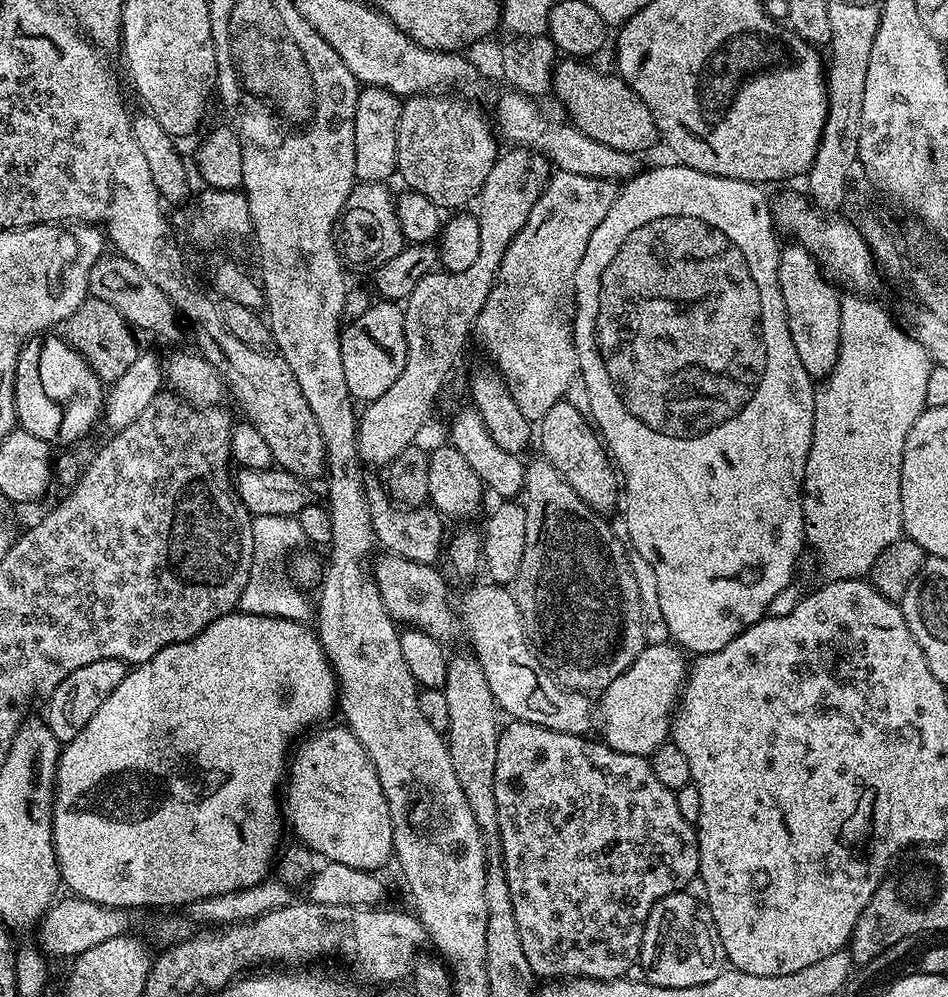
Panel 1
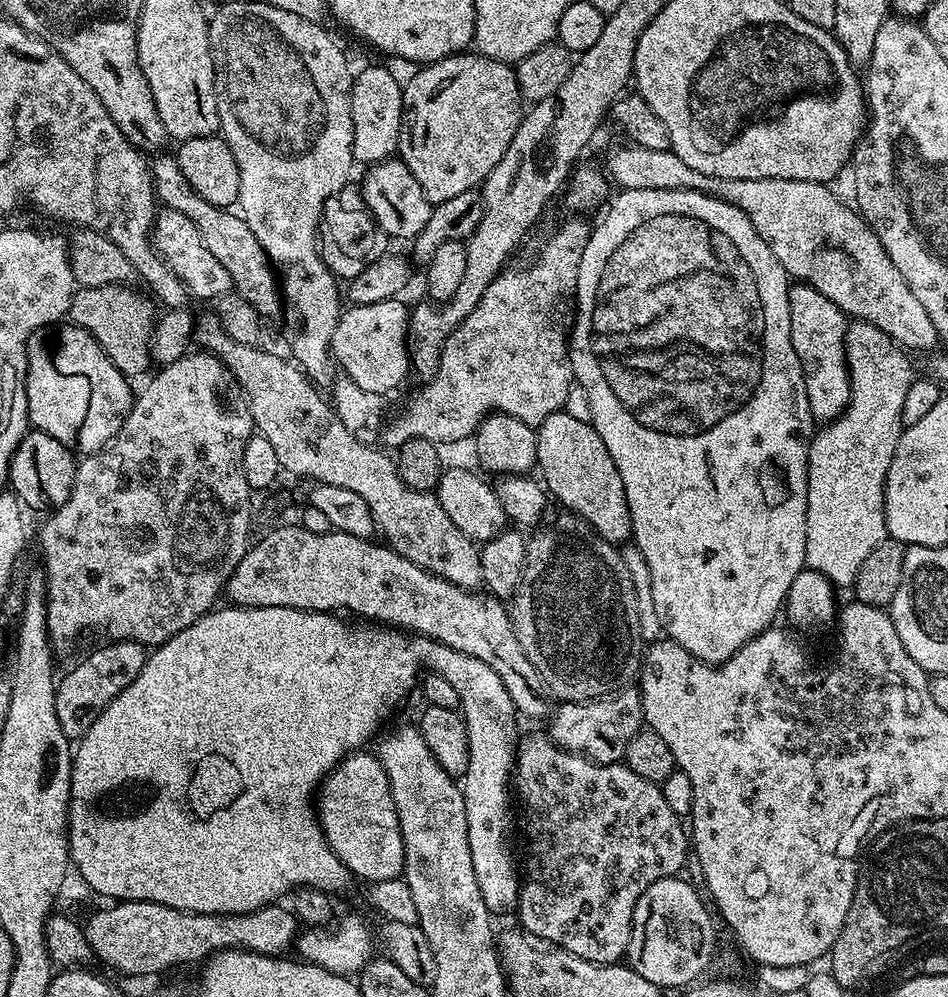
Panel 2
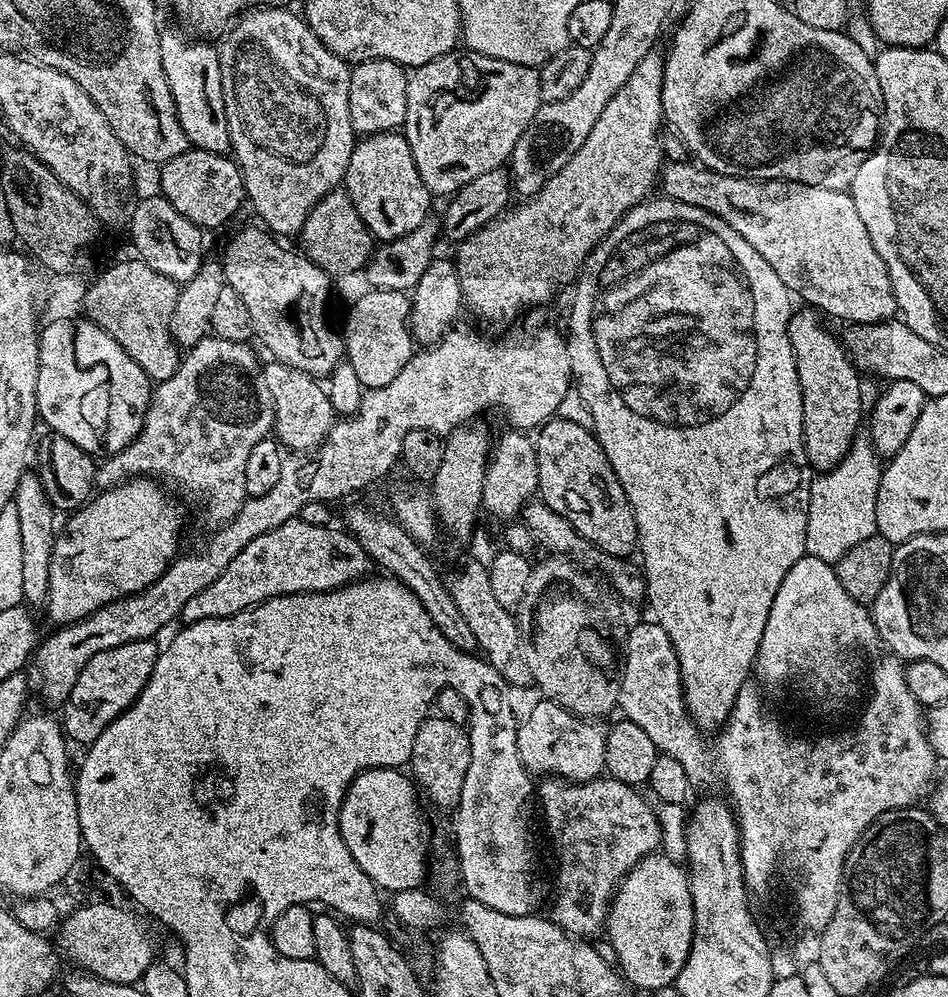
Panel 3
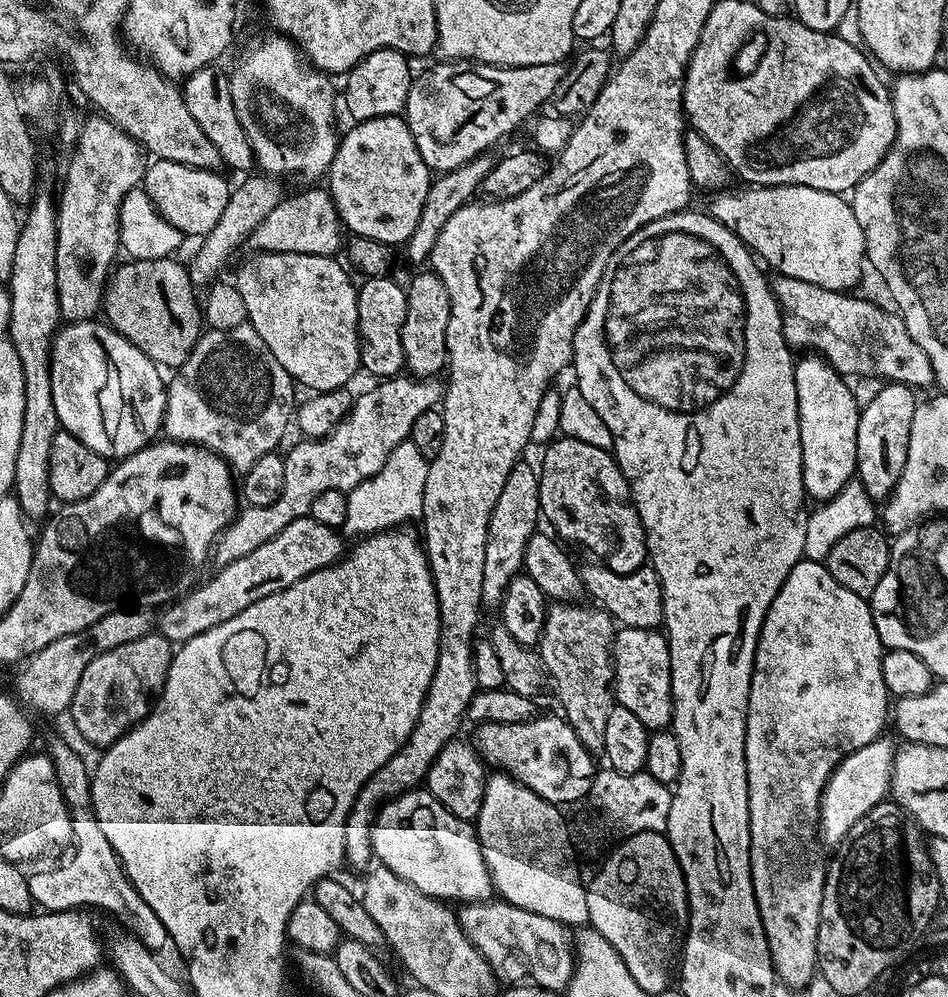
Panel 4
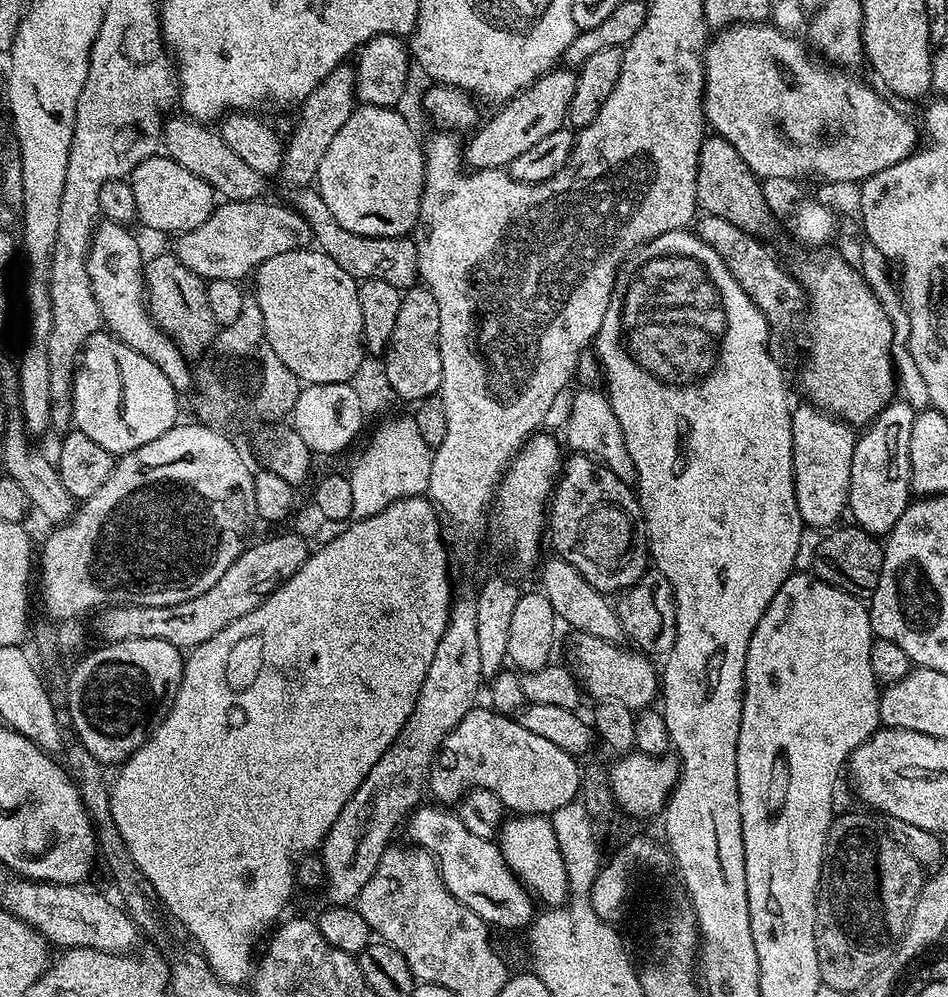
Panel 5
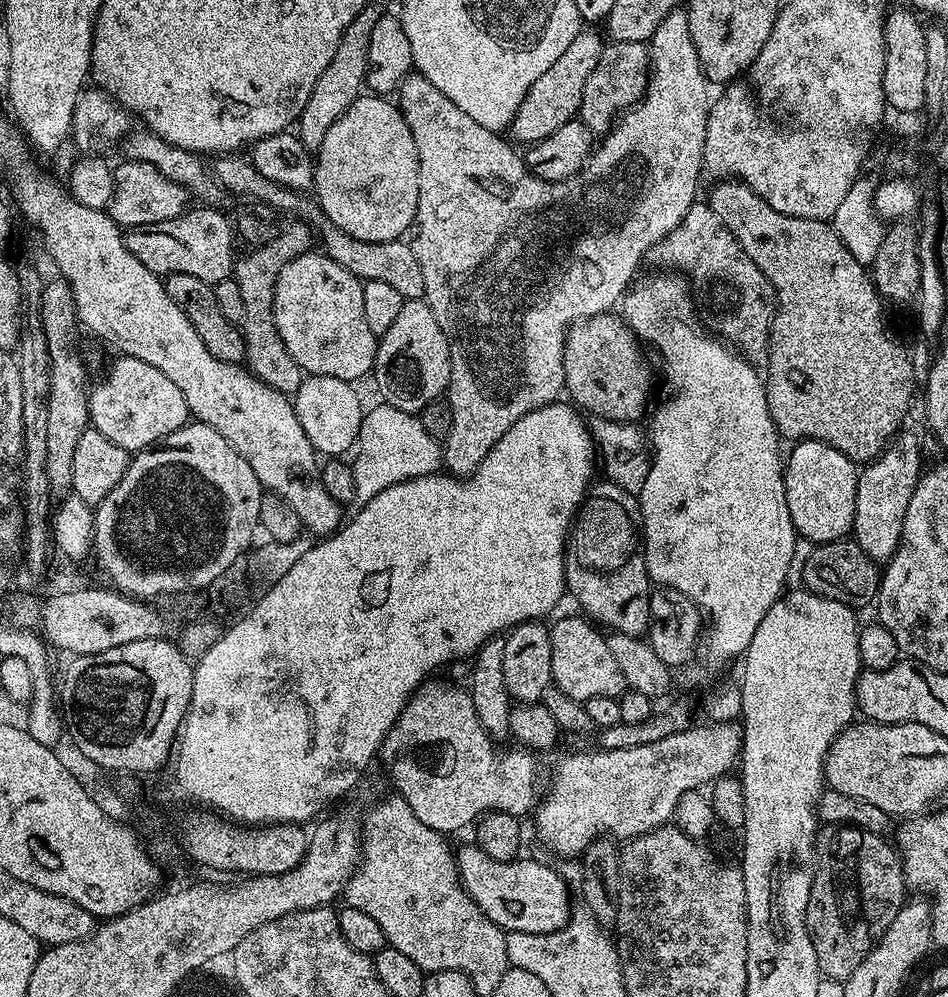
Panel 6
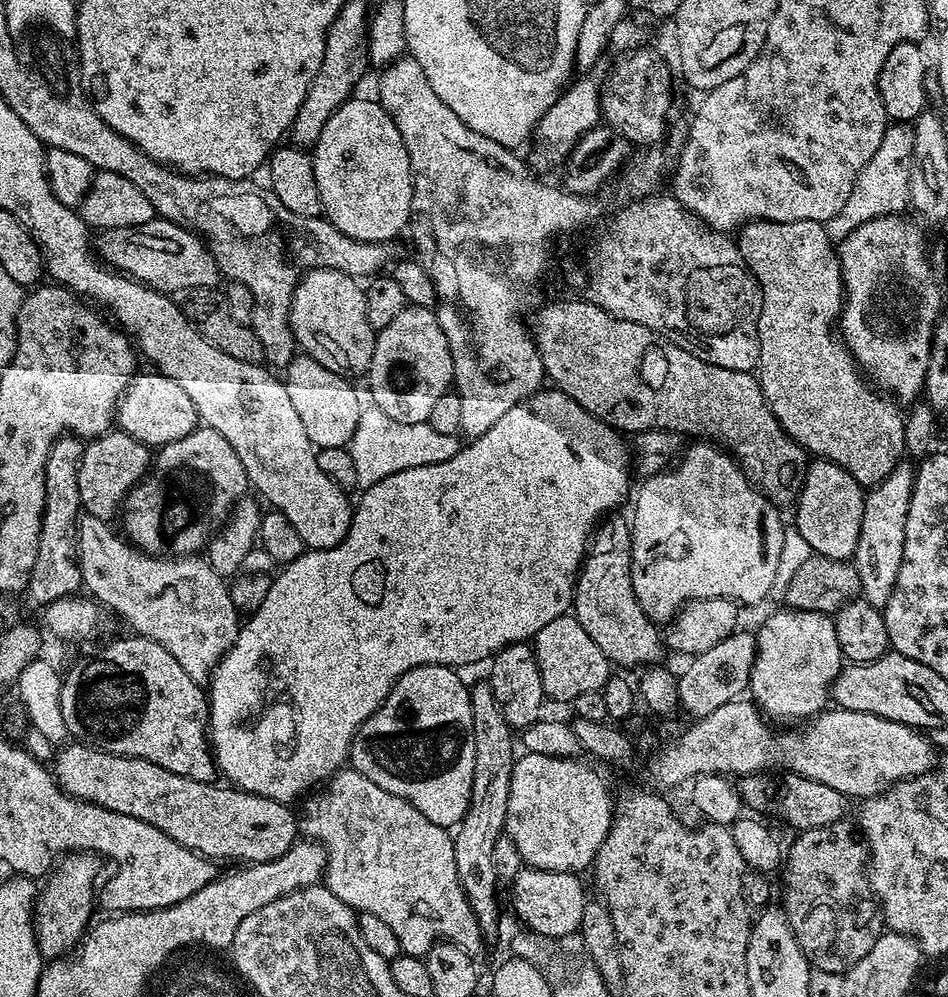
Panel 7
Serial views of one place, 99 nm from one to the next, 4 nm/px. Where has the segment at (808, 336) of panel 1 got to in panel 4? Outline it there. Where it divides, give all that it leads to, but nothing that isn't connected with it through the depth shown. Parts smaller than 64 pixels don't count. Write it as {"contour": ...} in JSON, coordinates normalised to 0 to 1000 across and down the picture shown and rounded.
{"contour":[[[848,355],[839,362],[838,383],[842,395],[842,419],[846,439],[846,483],[858,503],[878,502],[903,477],[905,423],[909,410],[893,380],[868,357]]]}

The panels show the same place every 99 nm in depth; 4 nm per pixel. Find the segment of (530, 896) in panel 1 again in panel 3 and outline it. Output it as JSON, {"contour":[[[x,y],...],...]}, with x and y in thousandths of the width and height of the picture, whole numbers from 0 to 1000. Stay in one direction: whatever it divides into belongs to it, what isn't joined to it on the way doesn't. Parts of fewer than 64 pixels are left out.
{"contour":[[[574,780],[568,786],[568,810],[574,813],[574,826],[578,829],[578,839],[582,842],[582,851],[586,854],[586,896],[581,896],[580,907],[582,903],[582,915],[580,915],[581,923],[589,928],[593,933],[597,933],[602,939],[610,939],[613,941],[629,941],[629,939],[638,934],[641,925],[641,913],[646,910],[646,901],[650,898],[650,893],[654,886],[658,884],[659,879],[662,878],[675,863],[689,858],[697,850],[698,847],[698,831],[696,828],[696,819],[691,809],[687,810],[684,807],[685,799],[678,798],[674,789],[666,786],[657,786],[645,780],[630,780],[627,782],[613,782],[604,784],[601,782],[592,782],[590,780]]]}

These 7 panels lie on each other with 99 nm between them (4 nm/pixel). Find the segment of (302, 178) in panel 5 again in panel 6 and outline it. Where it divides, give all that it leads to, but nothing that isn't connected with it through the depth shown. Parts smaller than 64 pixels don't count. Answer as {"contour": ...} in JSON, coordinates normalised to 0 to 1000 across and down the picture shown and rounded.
{"contour":[[[389,2],[365,26],[361,38],[357,42],[357,50],[352,50],[352,58],[348,58],[348,66],[340,70],[340,78],[331,82],[331,90],[323,102],[314,121],[314,135],[316,141],[326,150],[336,149],[340,138],[344,138],[344,130],[365,114],[369,105],[385,91],[386,70],[388,69],[388,59],[390,58],[390,33],[395,30],[395,22],[406,15],[407,8],[397,2]]]}

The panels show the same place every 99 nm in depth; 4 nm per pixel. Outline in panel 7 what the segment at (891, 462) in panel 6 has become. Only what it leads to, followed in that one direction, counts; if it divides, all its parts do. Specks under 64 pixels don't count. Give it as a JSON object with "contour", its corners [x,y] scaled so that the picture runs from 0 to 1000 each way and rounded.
{"contour":[[[949,463],[932,482],[917,488],[911,498],[909,532],[905,532],[901,565],[905,572],[907,598],[918,604],[918,608],[929,612],[935,608],[939,596],[943,596],[943,584],[947,584],[947,571],[951,569],[956,516],[960,512],[960,499],[966,482],[966,469],[961,464],[958,465]]]}

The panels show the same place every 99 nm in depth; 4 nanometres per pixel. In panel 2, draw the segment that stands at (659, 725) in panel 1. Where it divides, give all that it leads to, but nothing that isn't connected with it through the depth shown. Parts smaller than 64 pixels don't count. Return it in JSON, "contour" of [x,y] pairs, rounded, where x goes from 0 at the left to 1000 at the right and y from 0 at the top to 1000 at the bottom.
{"contour":[[[662,688],[632,702],[591,704],[585,707],[578,724],[577,737],[591,750],[613,755],[629,766],[652,766],[657,763],[665,740],[677,730],[675,695],[670,689]]]}

